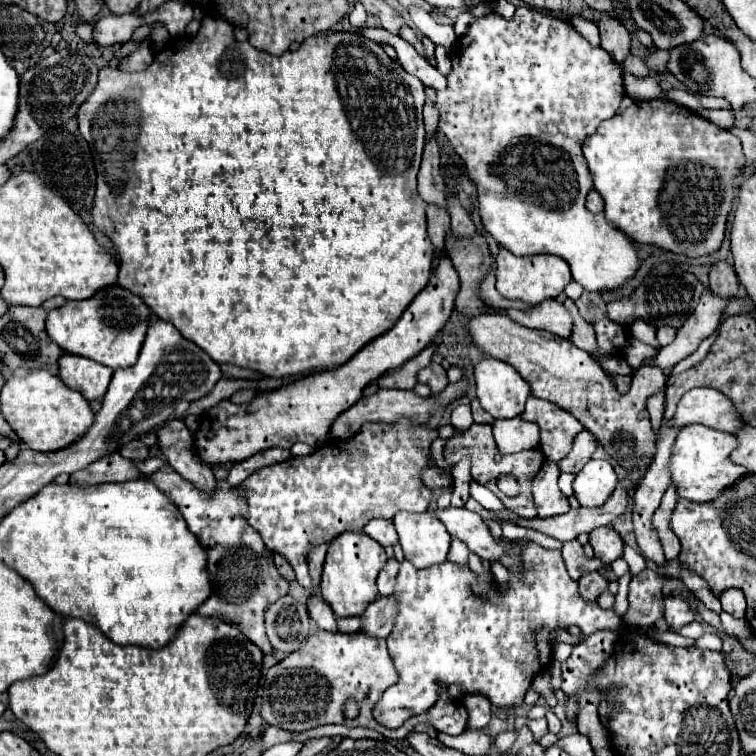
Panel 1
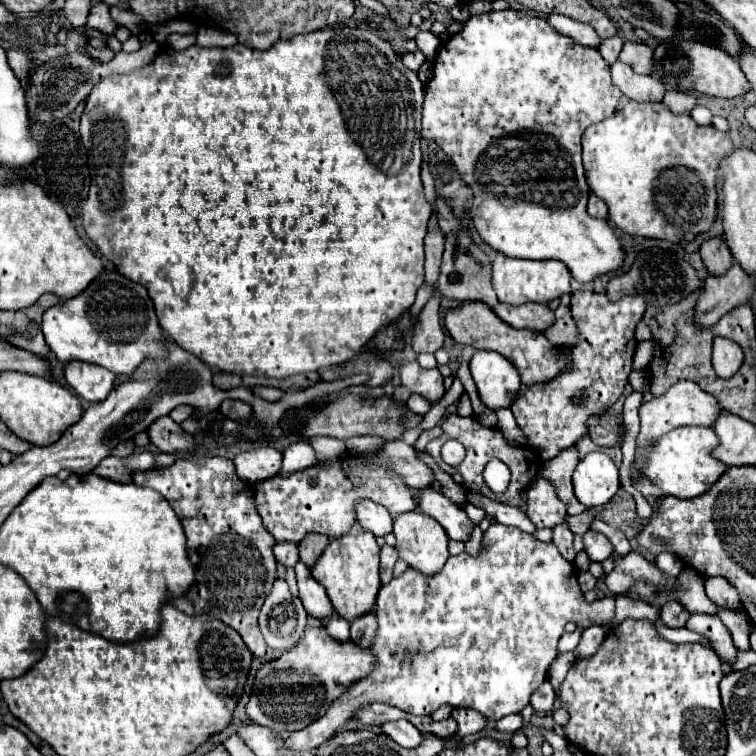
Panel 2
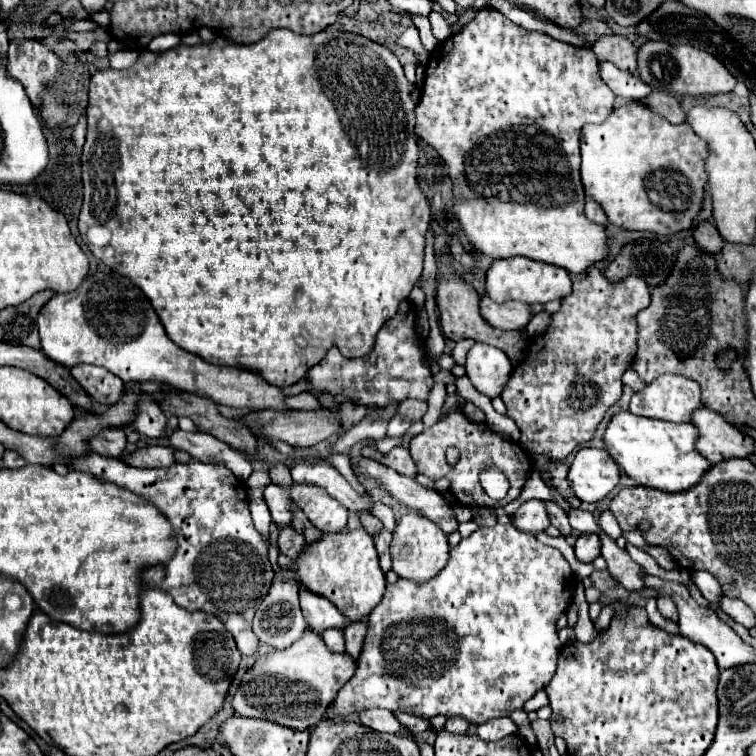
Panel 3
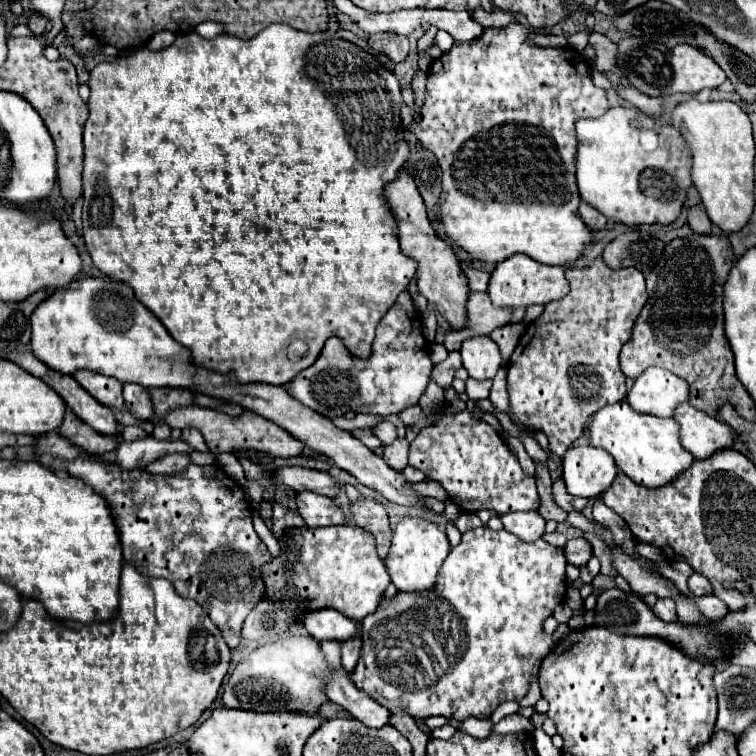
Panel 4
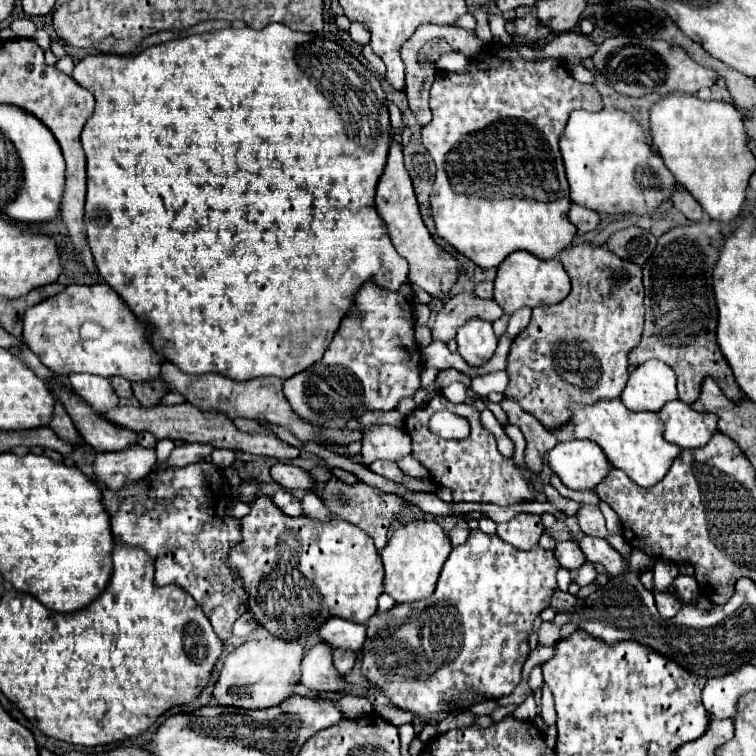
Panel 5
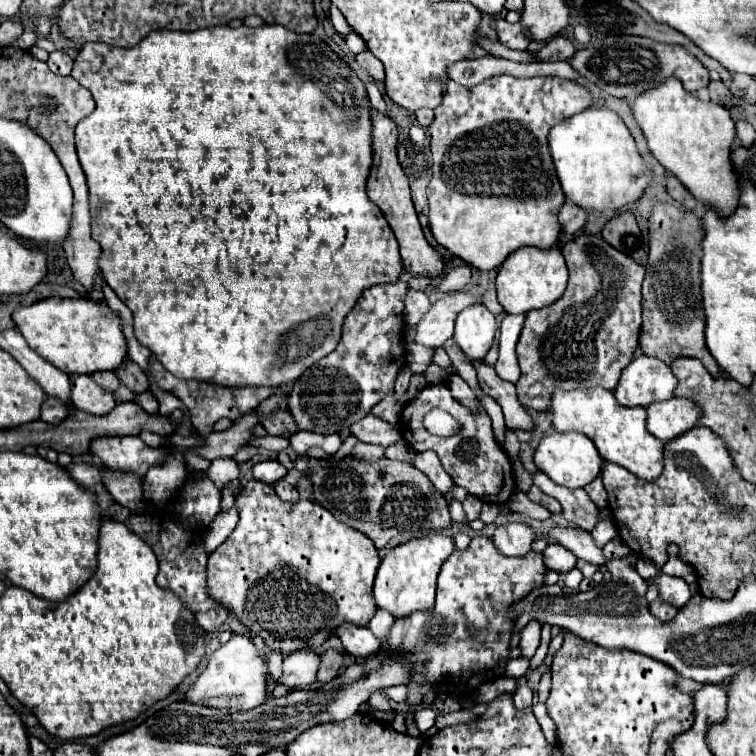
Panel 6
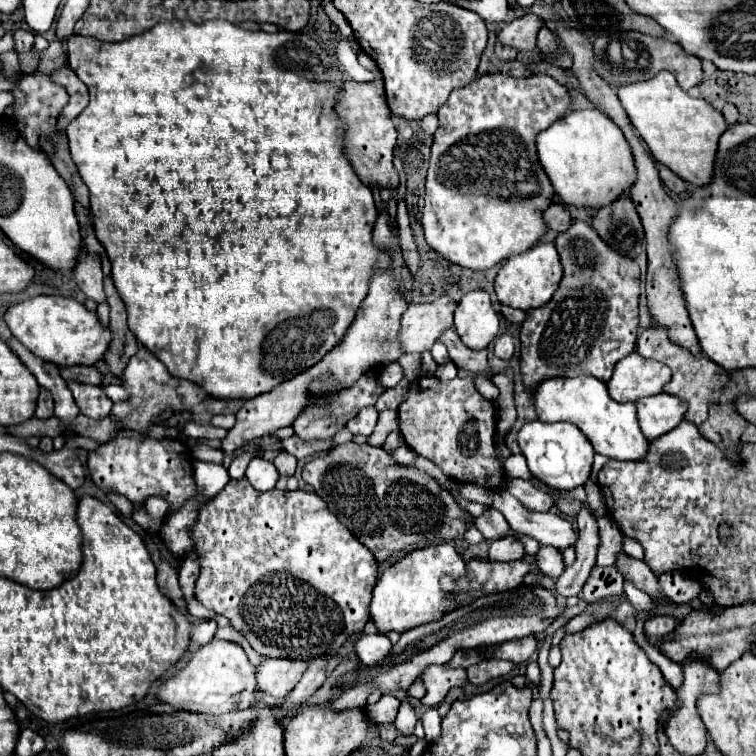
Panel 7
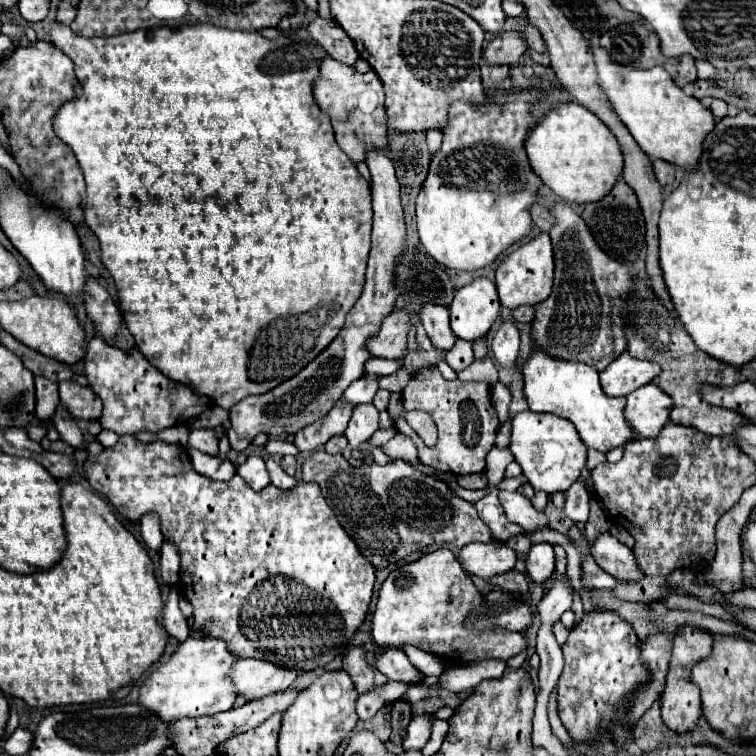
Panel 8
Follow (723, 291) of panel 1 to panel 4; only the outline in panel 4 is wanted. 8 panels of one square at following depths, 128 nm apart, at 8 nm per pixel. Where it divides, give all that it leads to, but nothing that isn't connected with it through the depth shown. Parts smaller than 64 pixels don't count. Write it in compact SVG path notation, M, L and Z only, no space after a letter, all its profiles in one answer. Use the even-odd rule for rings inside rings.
M692 206L688 208L688 224L694 232L698 234L710 234L712 232L712 222L710 218L706 216L704 208L702 206Z

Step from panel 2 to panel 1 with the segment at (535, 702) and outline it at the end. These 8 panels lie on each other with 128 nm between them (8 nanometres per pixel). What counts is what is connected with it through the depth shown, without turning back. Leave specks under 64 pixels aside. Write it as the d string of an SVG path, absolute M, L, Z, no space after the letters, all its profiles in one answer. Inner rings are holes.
M540 674L540 676L536 676L534 678L534 690L540 694L540 698L544 698L546 700L546 704L550 706L550 708L554 708L556 706L556 698L554 698L554 690L552 690L552 686L550 686L550 674Z

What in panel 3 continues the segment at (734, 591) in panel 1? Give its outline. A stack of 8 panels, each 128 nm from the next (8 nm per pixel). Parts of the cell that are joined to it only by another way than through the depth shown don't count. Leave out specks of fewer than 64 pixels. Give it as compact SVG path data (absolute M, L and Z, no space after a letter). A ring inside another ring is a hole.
M694 572L692 574L692 582L696 584L696 588L702 592L702 596L710 602L710 604L718 604L720 596L722 596L722 590L716 582L716 578L710 574L710 572Z

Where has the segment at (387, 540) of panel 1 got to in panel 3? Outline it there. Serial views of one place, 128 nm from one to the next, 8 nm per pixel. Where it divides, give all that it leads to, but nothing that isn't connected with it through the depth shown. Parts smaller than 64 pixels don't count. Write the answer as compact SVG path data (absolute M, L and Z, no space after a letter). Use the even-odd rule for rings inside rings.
M328 462L296 464L294 468L290 468L290 474L292 474L292 480L296 484L312 484L312 486L318 486L318 488L326 490L332 498L336 498L348 510L354 510L354 512L368 510L370 496L368 494L360 496L348 484L348 480Z

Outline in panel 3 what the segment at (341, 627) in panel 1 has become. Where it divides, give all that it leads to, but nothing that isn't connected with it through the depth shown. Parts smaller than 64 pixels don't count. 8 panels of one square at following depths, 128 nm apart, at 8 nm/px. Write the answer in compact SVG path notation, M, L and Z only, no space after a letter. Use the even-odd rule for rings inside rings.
M330 628L322 634L326 646L332 650L332 652L344 652L344 632L342 630L336 630L336 628Z

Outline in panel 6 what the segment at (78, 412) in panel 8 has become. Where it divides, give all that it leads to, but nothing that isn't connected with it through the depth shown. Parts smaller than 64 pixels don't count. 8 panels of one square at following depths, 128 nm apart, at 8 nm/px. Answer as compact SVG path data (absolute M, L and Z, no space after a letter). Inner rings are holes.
M70 374L72 384L72 404L78 410L84 410L94 416L102 416L116 406L116 400L110 392L102 390L96 382L82 374Z

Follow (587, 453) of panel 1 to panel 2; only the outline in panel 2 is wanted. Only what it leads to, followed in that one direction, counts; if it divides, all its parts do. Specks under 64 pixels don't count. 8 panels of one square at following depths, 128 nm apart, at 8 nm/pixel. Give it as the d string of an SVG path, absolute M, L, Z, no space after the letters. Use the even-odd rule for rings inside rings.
M570 448L570 450L564 450L562 454L558 454L556 458L546 460L540 470L540 476L552 482L558 498L568 506L568 514L572 514L572 516L582 514L586 510L586 506L582 506L572 492L572 478L570 476L572 476L576 464L578 464L578 454L574 448Z

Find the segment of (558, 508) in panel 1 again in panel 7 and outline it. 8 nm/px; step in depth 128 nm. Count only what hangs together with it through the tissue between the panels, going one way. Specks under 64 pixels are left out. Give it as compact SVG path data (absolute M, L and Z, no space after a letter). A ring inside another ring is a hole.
M504 536L494 540L486 552L486 560L490 562L512 562L524 556L524 546L514 536Z

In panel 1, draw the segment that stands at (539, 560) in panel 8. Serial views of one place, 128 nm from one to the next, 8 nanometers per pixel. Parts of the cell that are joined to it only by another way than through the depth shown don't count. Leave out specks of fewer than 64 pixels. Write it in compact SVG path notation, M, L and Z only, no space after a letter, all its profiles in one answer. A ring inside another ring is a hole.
M596 528L590 532L590 544L594 548L594 554L598 560L602 560L604 564L614 562L616 558L622 556L622 548L624 542L620 538L620 534L612 528Z

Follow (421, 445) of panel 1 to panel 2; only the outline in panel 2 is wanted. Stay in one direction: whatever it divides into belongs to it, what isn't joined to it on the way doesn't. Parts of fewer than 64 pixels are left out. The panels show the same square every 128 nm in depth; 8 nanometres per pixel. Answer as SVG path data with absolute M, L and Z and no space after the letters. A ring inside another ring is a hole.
M350 452L344 454L340 462L310 466L286 478L272 476L256 486L254 496L258 514L262 516L266 530L276 538L276 542L300 542L308 532L320 532L326 536L348 534L352 524L356 522L354 502L358 502L360 498L370 498L386 506L392 516L416 508L412 488L408 488L392 470L388 470L386 466L358 464L356 456ZM304 562L296 564L296 578L298 578L298 596L308 612L308 616L324 622L330 620L334 616L334 608L332 602L326 594L326 590L322 590L322 586L318 586L318 582L312 578L310 568Z

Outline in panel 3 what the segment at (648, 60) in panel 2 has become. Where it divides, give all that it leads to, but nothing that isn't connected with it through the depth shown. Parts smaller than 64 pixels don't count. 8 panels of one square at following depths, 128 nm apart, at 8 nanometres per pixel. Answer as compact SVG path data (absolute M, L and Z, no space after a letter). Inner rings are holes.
M598 36L594 42L598 62L612 62L620 70L636 72L636 46L624 36Z

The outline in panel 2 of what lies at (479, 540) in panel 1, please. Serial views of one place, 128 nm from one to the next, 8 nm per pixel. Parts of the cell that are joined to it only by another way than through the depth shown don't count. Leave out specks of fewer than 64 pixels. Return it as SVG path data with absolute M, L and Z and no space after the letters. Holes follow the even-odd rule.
M422 488L422 490L414 490L414 492L416 492L420 512L438 520L440 526L446 530L446 534L452 540L466 542L470 538L474 522L466 516L466 512L458 504L450 502L446 496L442 496L440 492L436 492L432 488Z

